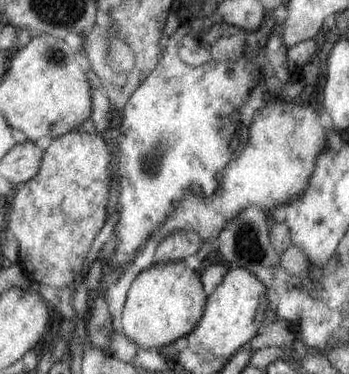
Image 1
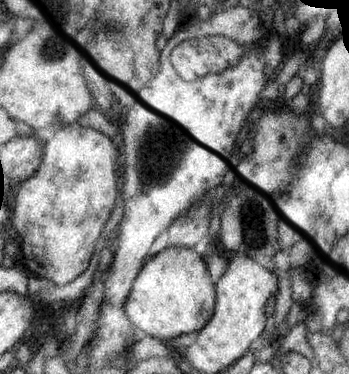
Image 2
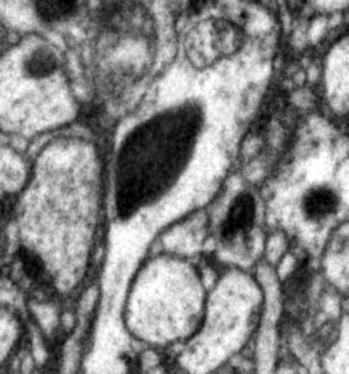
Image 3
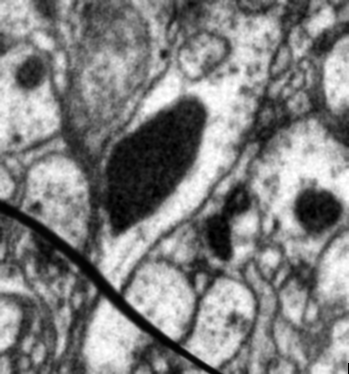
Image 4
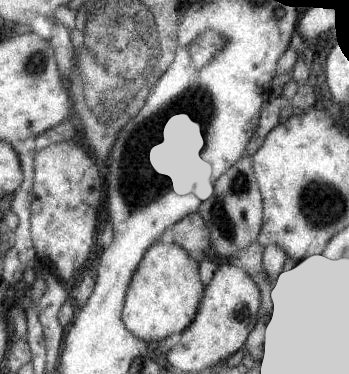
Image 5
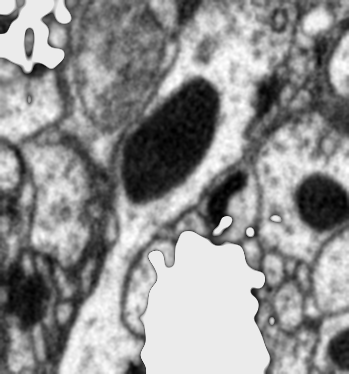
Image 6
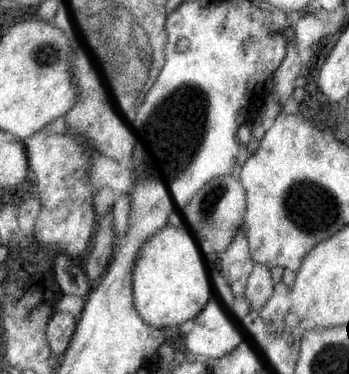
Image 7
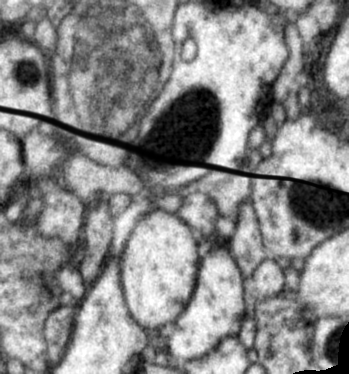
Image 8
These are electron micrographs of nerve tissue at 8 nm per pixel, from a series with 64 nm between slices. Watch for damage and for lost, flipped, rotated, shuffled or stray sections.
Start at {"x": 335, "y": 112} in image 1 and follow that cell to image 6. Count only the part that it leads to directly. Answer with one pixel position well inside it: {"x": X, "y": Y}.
{"x": 345, "y": 69}

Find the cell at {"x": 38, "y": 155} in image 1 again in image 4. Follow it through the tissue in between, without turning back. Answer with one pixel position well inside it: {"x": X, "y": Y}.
{"x": 0, "y": 186}

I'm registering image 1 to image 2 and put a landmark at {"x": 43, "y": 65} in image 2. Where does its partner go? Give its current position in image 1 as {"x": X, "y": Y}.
{"x": 42, "y": 72}

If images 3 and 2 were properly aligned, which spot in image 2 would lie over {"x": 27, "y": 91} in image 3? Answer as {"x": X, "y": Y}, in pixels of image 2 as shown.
{"x": 36, "y": 79}

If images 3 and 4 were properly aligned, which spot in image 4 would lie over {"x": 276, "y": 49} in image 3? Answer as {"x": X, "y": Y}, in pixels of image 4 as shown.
{"x": 272, "y": 54}

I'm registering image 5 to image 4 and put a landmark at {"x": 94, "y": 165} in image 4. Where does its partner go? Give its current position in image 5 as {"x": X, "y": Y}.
{"x": 105, "y": 151}

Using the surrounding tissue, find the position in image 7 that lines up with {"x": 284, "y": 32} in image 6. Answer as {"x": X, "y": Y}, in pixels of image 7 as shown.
{"x": 277, "y": 39}

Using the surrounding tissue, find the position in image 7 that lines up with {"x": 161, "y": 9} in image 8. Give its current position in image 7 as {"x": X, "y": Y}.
{"x": 153, "y": 10}

